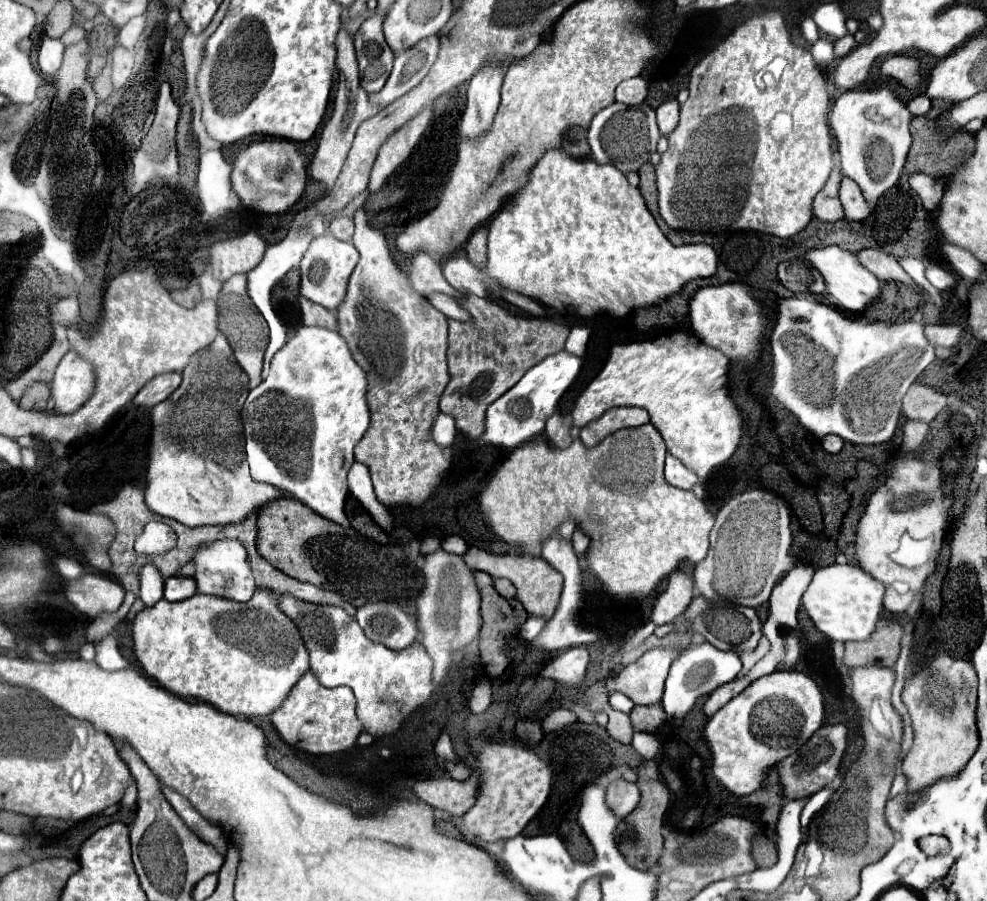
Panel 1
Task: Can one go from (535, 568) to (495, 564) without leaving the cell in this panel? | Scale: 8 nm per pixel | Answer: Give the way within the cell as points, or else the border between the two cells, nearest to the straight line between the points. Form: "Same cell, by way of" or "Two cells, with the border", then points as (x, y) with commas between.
Same cell, by way of (515, 569)

